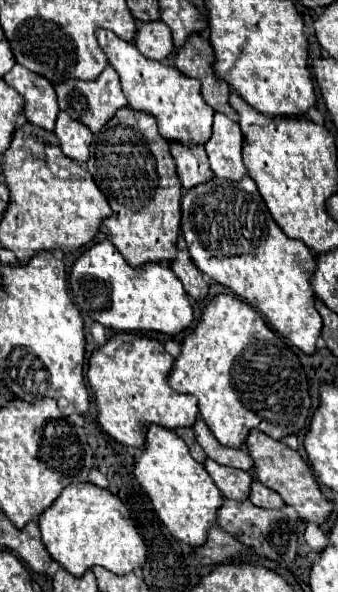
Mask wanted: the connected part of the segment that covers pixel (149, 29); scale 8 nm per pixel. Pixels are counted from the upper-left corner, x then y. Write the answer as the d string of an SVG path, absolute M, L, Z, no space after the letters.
M138 22L134 44L146 58L158 60L158 62L166 60L174 52L172 32L164 22L154 22L154 24Z

